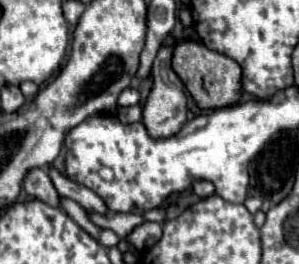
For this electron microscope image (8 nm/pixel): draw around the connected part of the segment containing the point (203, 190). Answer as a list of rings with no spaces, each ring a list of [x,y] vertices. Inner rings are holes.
[[[195,181],[195,183],[193,183],[193,191],[195,191],[201,199],[205,199],[205,197],[209,197],[209,195],[215,193],[215,187],[213,187],[211,181]]]

